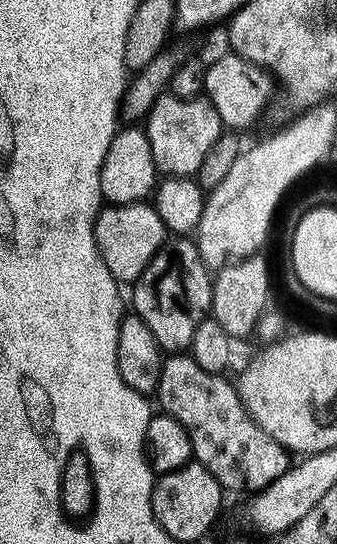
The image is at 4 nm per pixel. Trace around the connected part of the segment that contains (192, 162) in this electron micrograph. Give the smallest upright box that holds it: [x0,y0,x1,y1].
[145,92,225,178]

